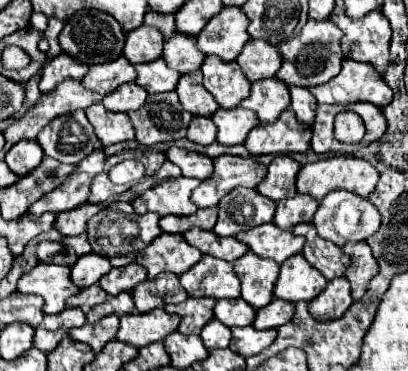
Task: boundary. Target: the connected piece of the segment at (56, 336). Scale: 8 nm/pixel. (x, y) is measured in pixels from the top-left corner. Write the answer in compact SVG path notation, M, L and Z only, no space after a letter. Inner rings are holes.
M65 308L59 314L43 318L43 324L39 324L35 328L33 344L35 344L35 348L39 348L41 352L47 354L47 352L55 350L55 346L67 336L69 328L83 326L83 324L85 324L85 314L81 308Z

